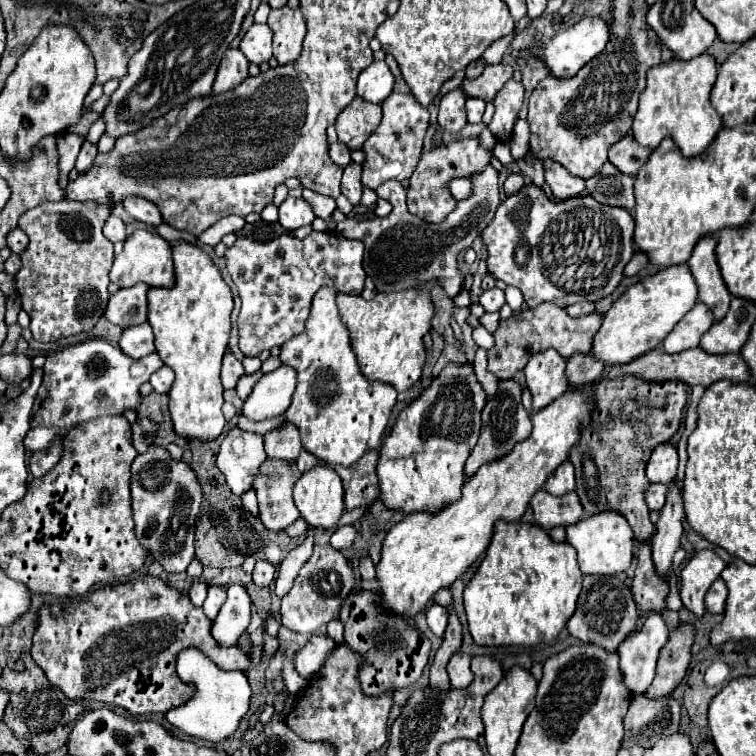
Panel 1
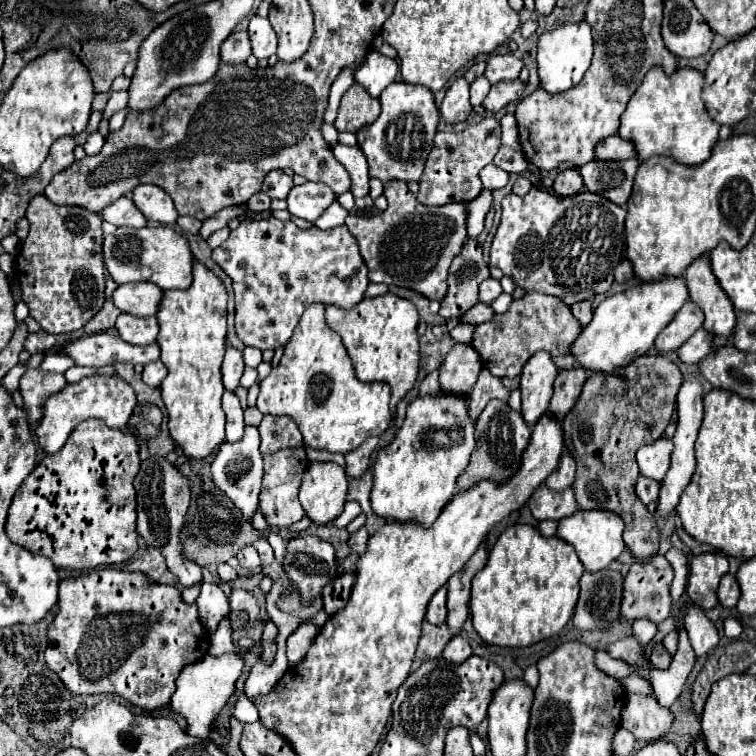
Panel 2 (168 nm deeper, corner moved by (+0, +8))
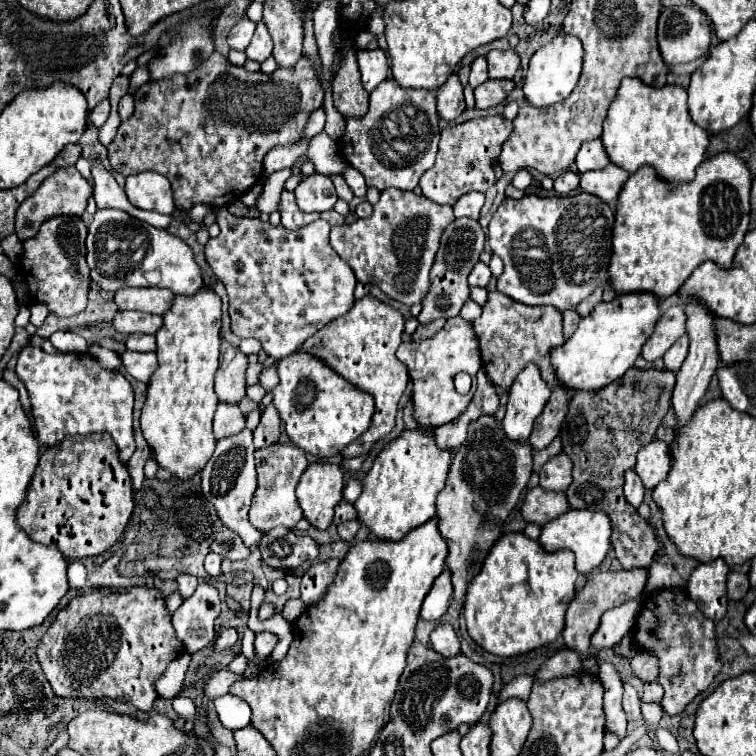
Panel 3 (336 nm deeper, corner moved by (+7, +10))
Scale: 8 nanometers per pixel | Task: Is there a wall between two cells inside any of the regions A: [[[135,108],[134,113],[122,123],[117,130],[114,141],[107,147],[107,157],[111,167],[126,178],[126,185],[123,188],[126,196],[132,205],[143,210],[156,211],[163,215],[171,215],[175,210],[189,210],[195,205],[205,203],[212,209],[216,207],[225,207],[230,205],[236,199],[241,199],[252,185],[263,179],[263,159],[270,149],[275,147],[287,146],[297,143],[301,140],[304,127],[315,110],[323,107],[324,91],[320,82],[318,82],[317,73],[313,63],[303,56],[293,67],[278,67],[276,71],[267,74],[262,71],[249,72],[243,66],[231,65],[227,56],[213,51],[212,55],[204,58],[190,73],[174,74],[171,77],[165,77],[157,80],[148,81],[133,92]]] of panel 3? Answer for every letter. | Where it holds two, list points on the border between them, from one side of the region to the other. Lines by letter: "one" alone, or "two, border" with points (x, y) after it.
A: two, border (126, 178), (130, 174), (144, 170), (160, 172), (170, 183), (173, 202), (177, 207)

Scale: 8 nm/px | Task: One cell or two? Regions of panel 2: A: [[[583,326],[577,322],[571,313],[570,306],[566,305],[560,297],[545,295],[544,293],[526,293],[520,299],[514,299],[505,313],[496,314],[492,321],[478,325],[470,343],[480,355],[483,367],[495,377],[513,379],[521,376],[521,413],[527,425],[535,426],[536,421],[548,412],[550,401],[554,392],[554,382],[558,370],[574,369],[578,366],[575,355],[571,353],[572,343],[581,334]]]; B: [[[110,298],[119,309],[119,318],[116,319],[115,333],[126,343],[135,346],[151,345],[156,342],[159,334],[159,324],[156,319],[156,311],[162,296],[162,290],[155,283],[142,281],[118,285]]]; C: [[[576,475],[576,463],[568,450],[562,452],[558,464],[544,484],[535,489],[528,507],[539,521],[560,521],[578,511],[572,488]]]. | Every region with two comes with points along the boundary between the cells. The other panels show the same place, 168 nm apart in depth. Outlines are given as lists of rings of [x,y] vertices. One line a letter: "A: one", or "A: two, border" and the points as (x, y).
A: two, border (558, 369), (550, 355), (544, 349), (541, 349), (524, 363), (520, 374)
B: two, border (122, 313), (126, 312), (139, 317), (155, 316)
C: two, border (543, 484), (554, 491), (562, 491), (567, 487), (571, 488)

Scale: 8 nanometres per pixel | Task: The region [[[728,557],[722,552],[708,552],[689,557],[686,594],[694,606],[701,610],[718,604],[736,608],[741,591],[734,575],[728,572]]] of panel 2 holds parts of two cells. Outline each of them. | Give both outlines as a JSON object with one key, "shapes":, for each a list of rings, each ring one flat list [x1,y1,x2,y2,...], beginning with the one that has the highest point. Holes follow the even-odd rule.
{"shapes":[[[708,552,689,557,686,594,694,606,701,610,718,605,717,589,723,575,728,572,728,557,722,552]],[[729,572,723,575,717,589,718,604,725,608,736,608,741,591,737,578]]]}

